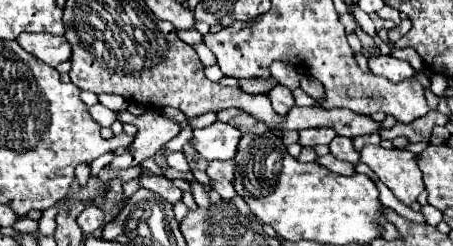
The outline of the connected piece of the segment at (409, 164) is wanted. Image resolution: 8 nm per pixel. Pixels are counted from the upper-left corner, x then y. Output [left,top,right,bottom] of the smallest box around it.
[361,146,425,206]

